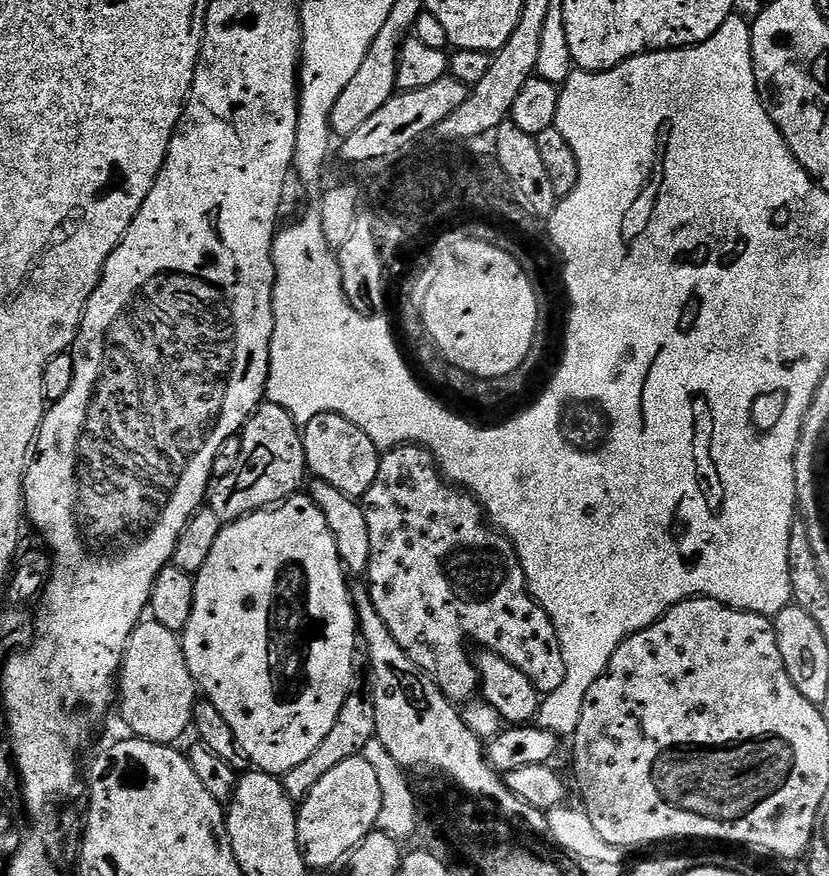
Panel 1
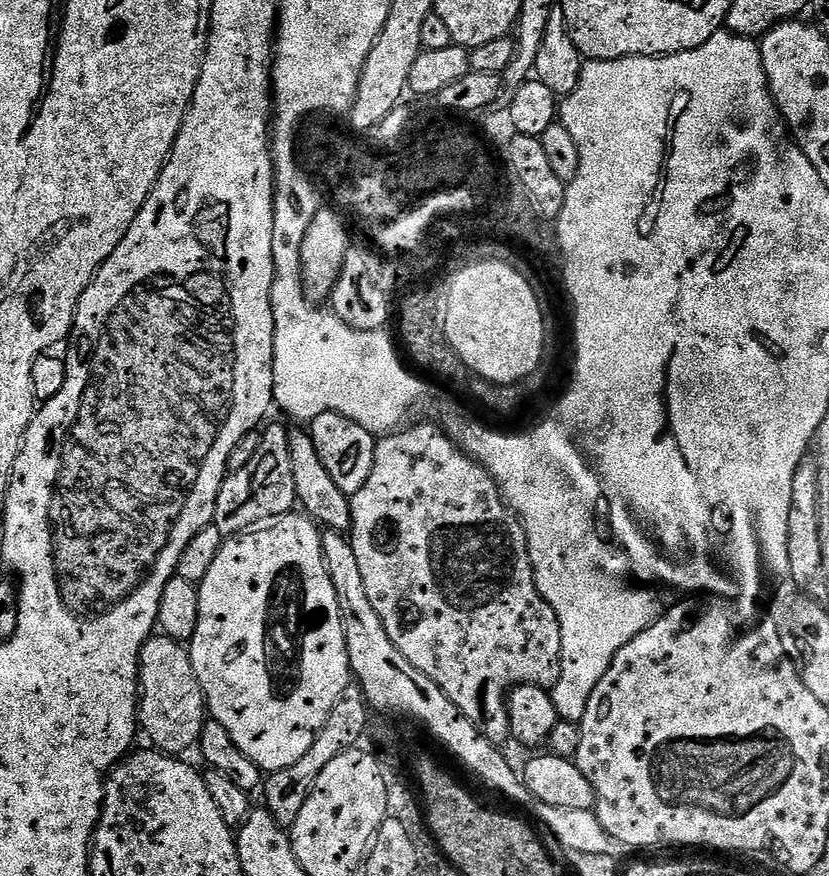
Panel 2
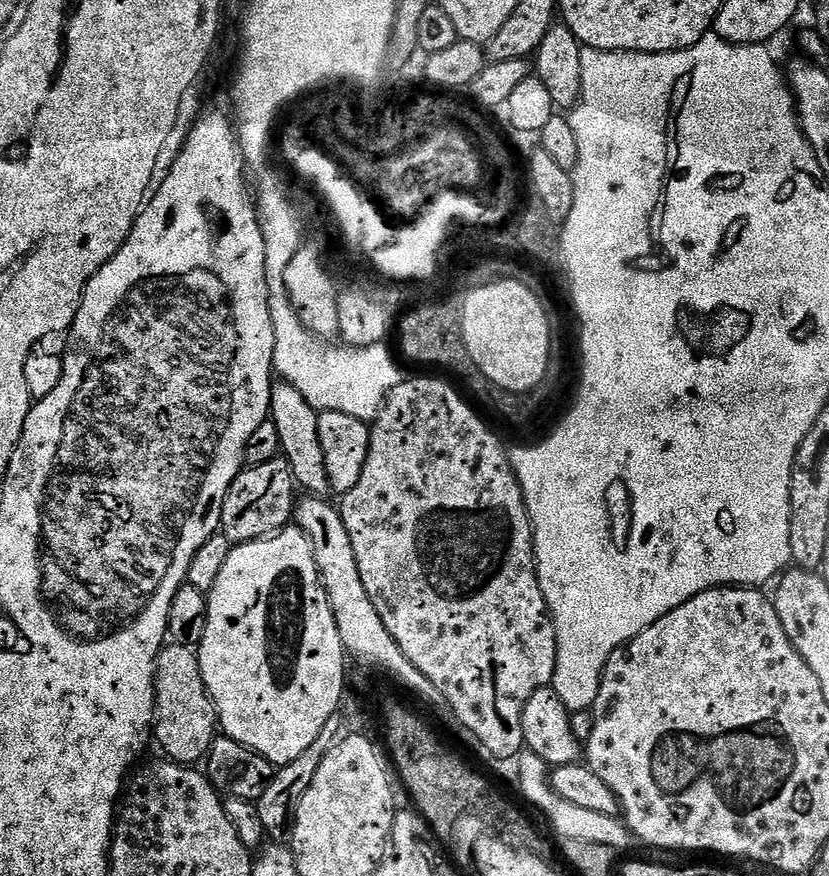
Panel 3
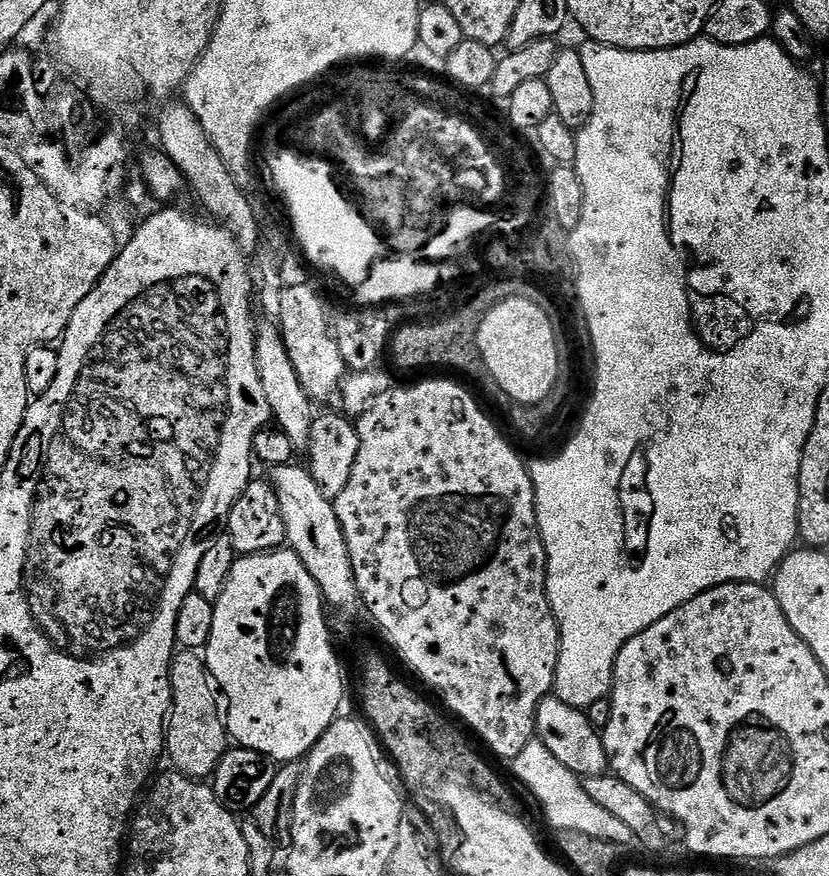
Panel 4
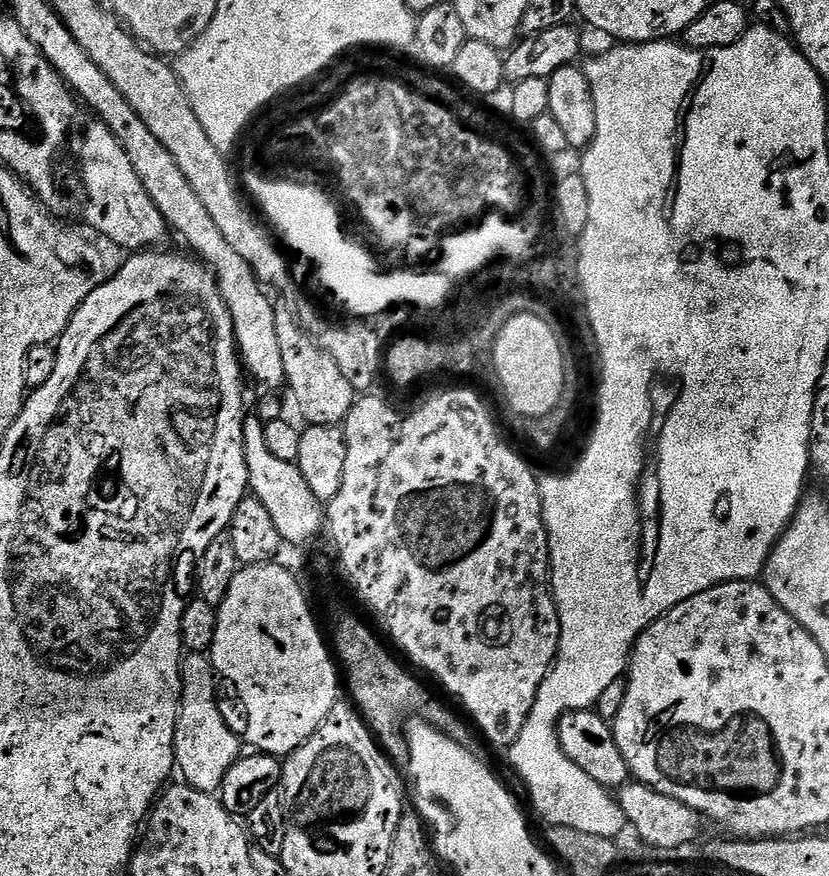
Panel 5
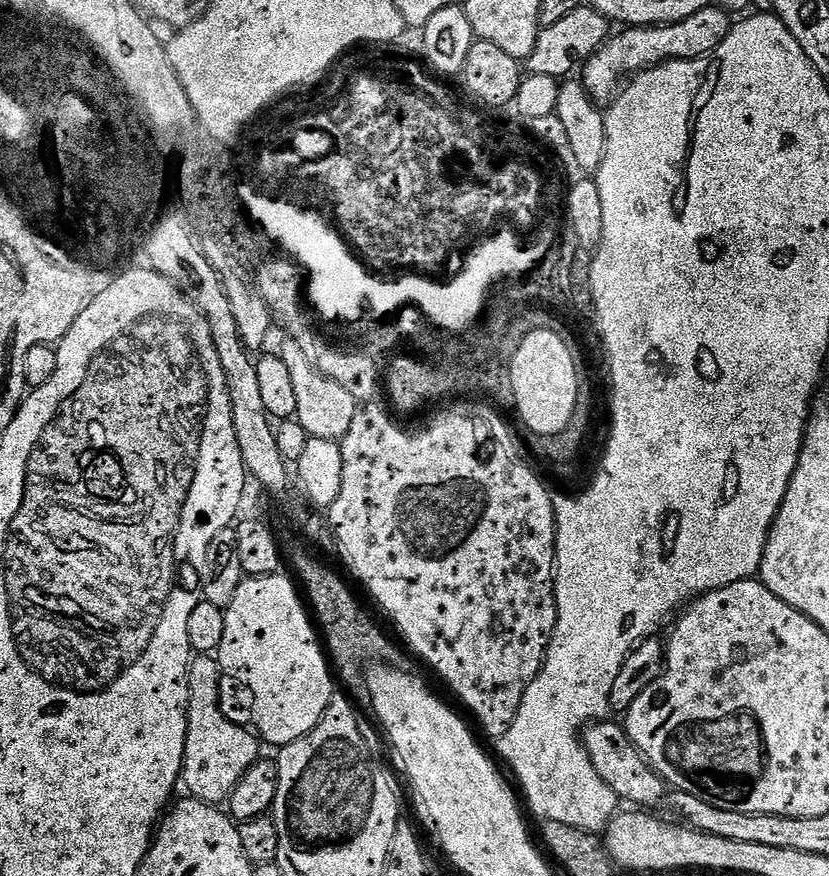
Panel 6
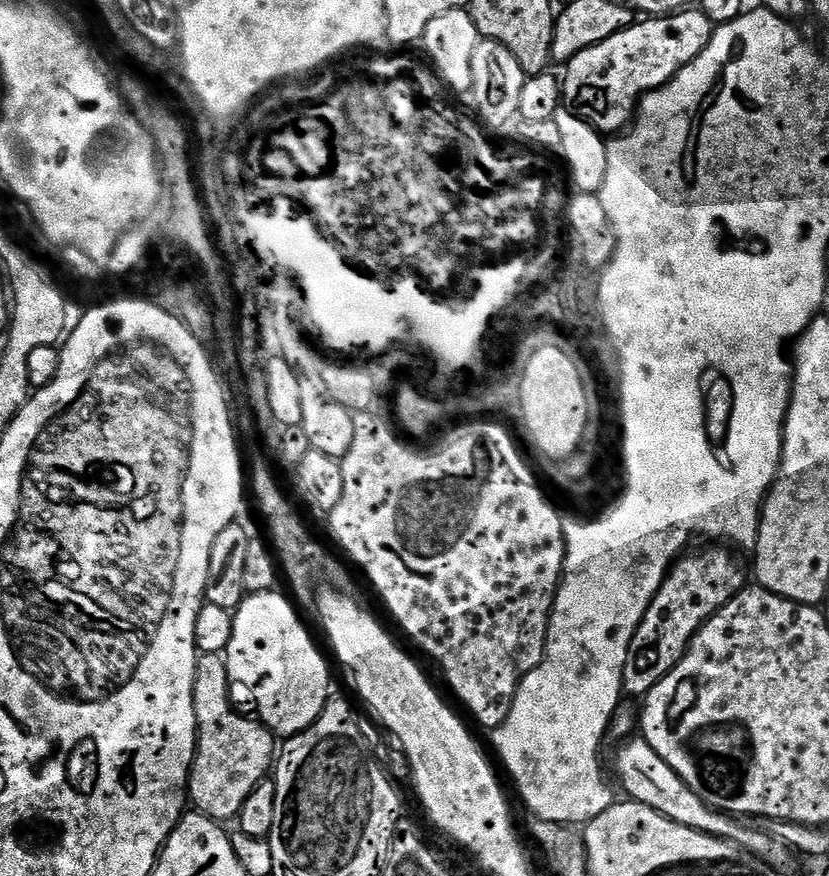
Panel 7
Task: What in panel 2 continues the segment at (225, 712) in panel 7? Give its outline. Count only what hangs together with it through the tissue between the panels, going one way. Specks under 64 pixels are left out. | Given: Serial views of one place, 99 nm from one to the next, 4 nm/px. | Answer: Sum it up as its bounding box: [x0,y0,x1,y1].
[138,634,206,754]

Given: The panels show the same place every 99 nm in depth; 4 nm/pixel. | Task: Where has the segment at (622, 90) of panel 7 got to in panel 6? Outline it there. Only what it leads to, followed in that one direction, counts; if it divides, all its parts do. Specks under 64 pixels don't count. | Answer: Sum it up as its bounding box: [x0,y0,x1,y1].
[583,6,729,105]

